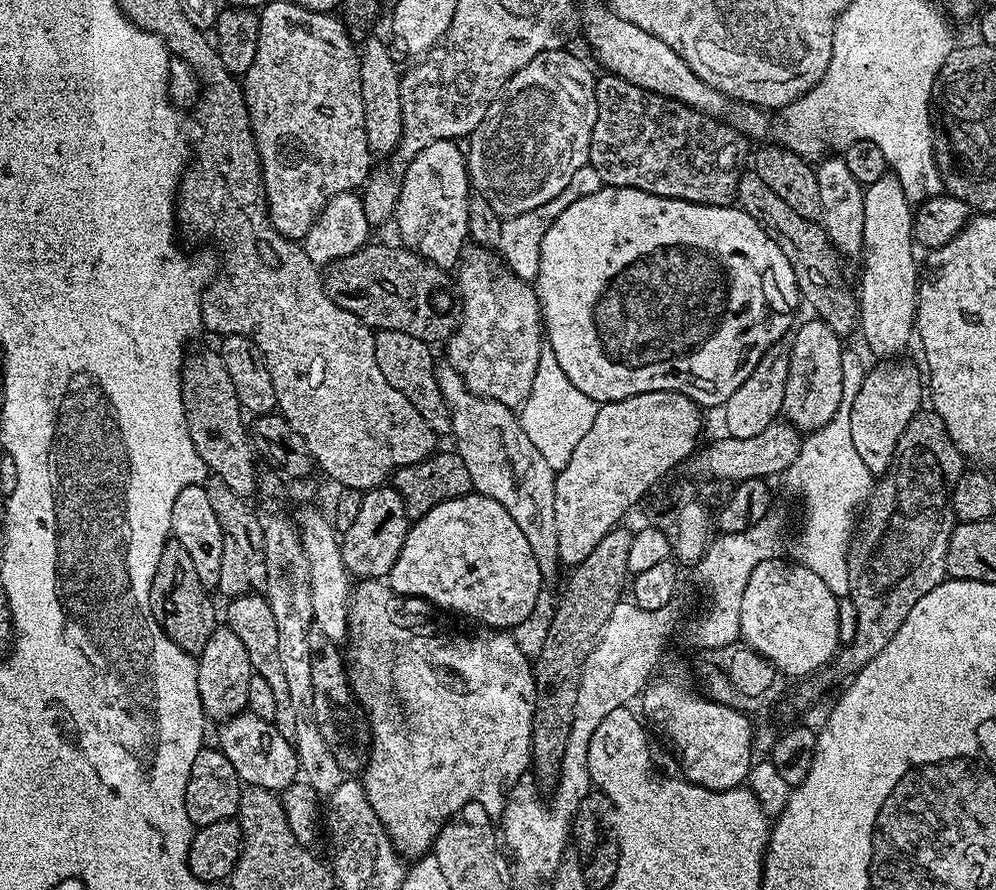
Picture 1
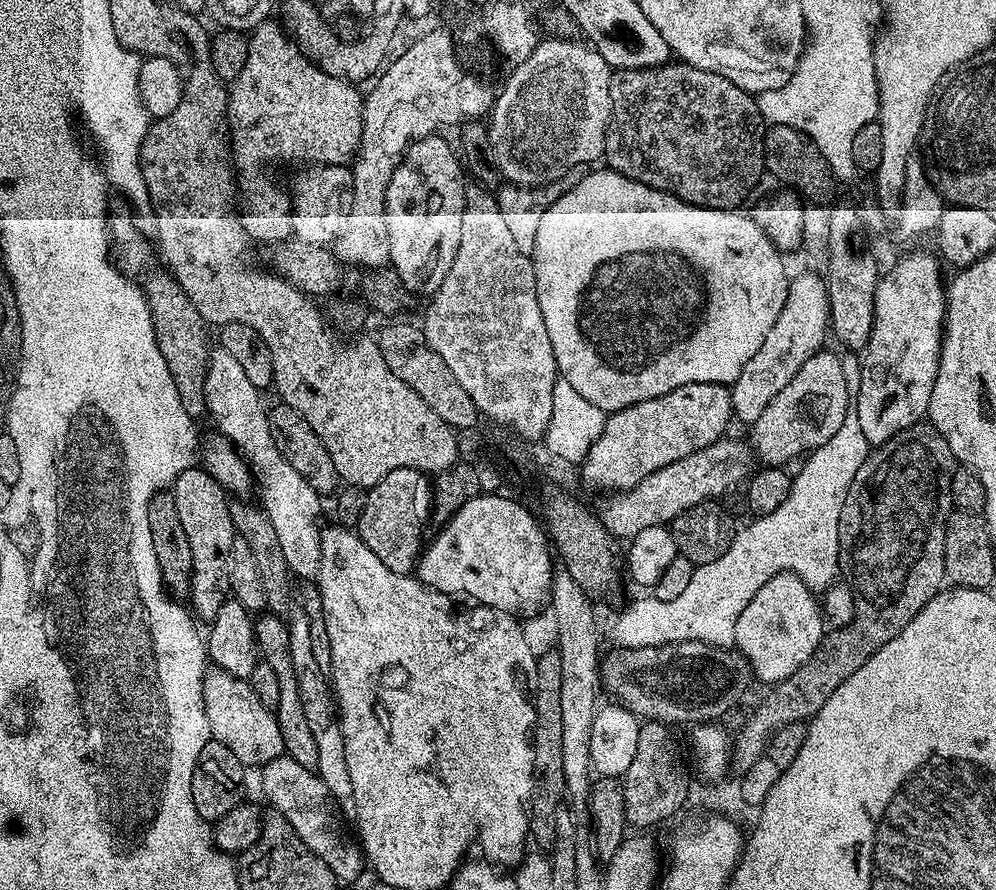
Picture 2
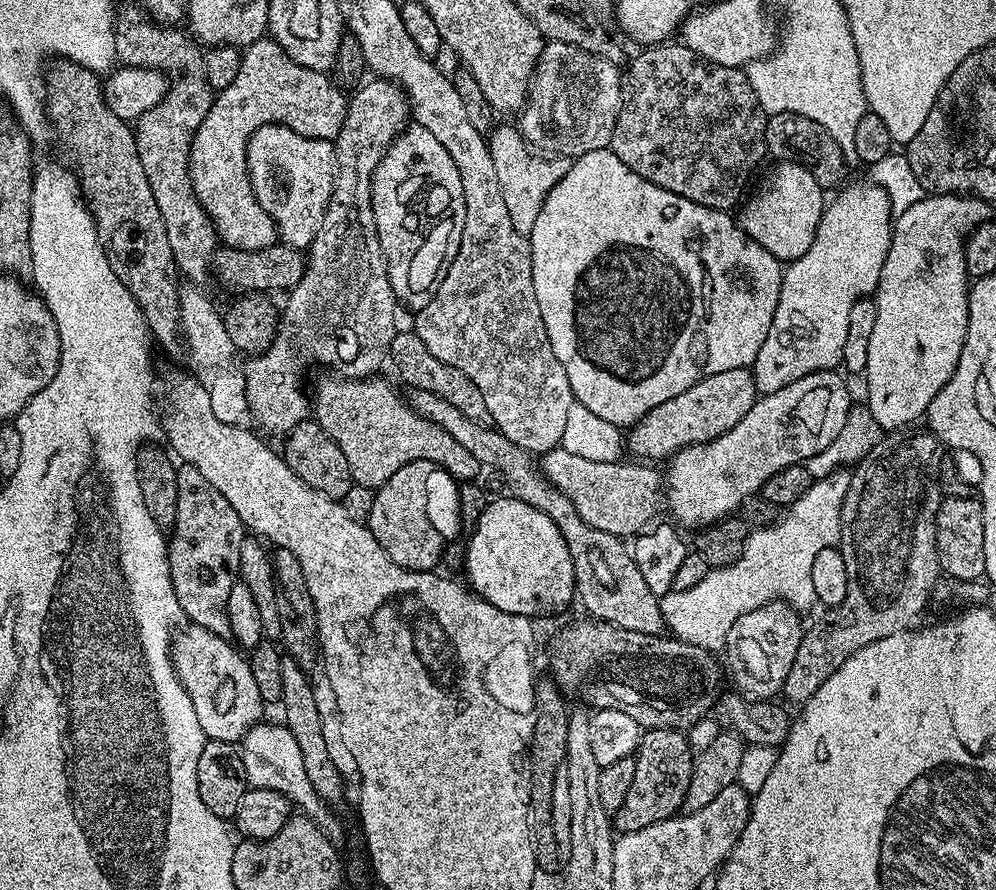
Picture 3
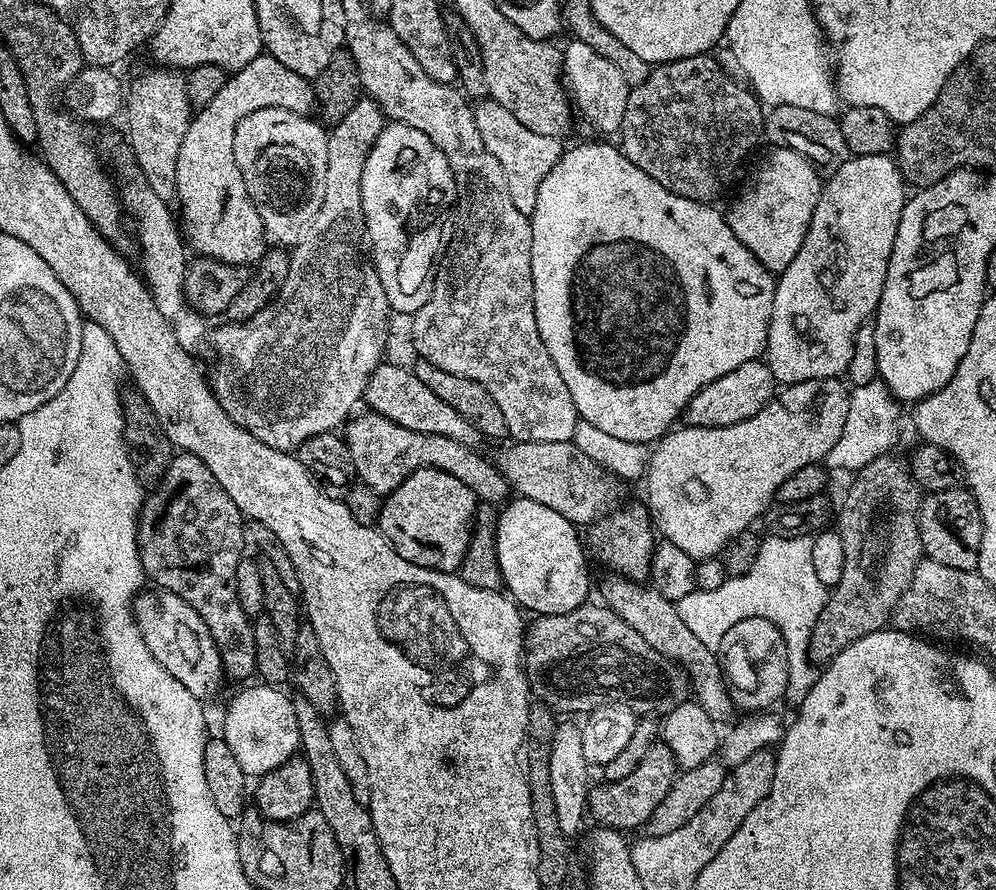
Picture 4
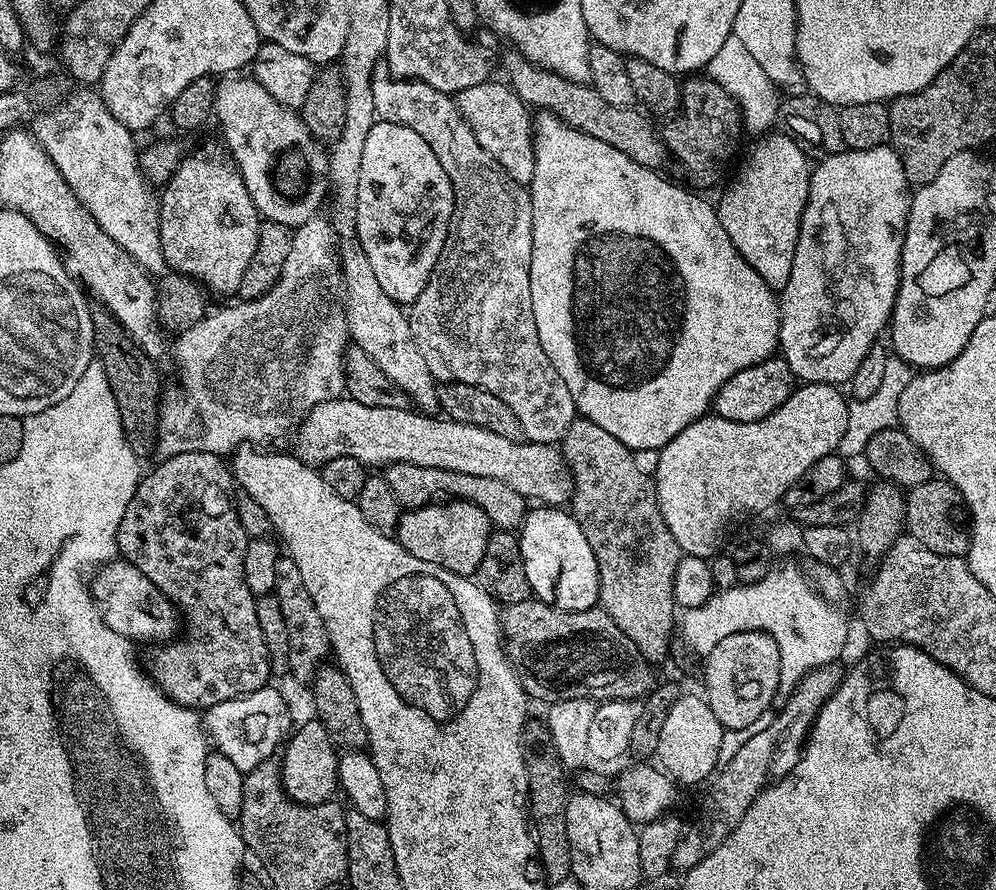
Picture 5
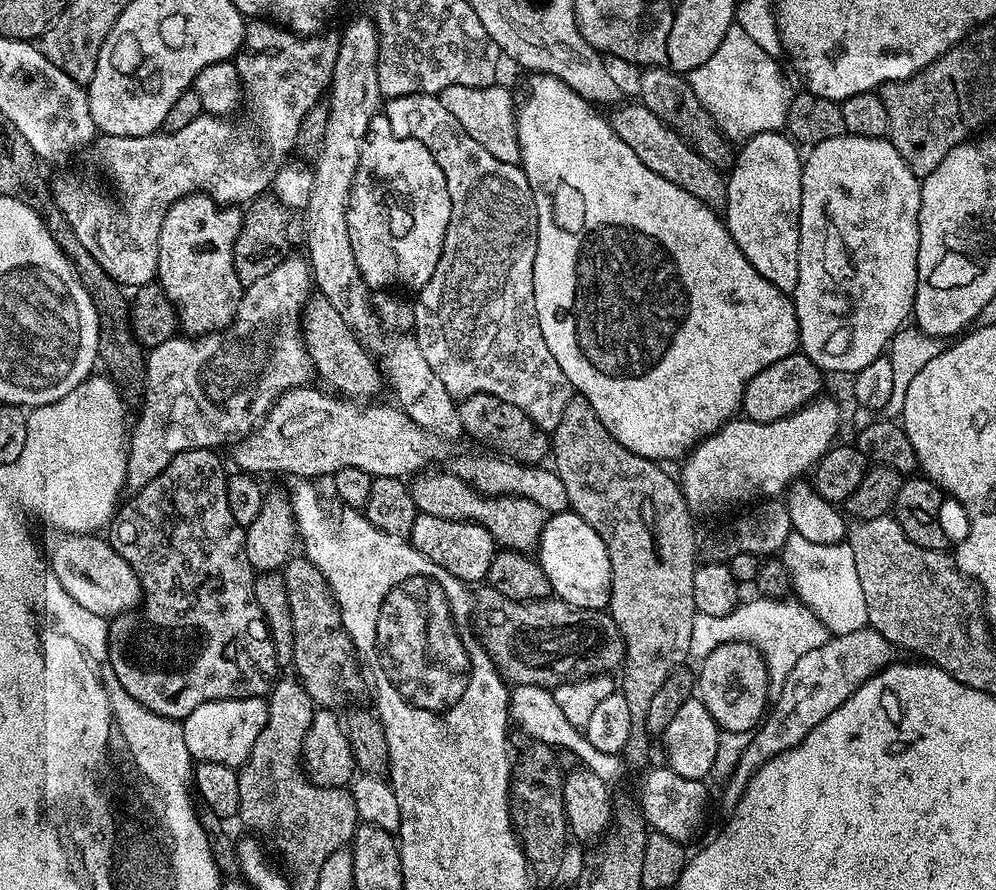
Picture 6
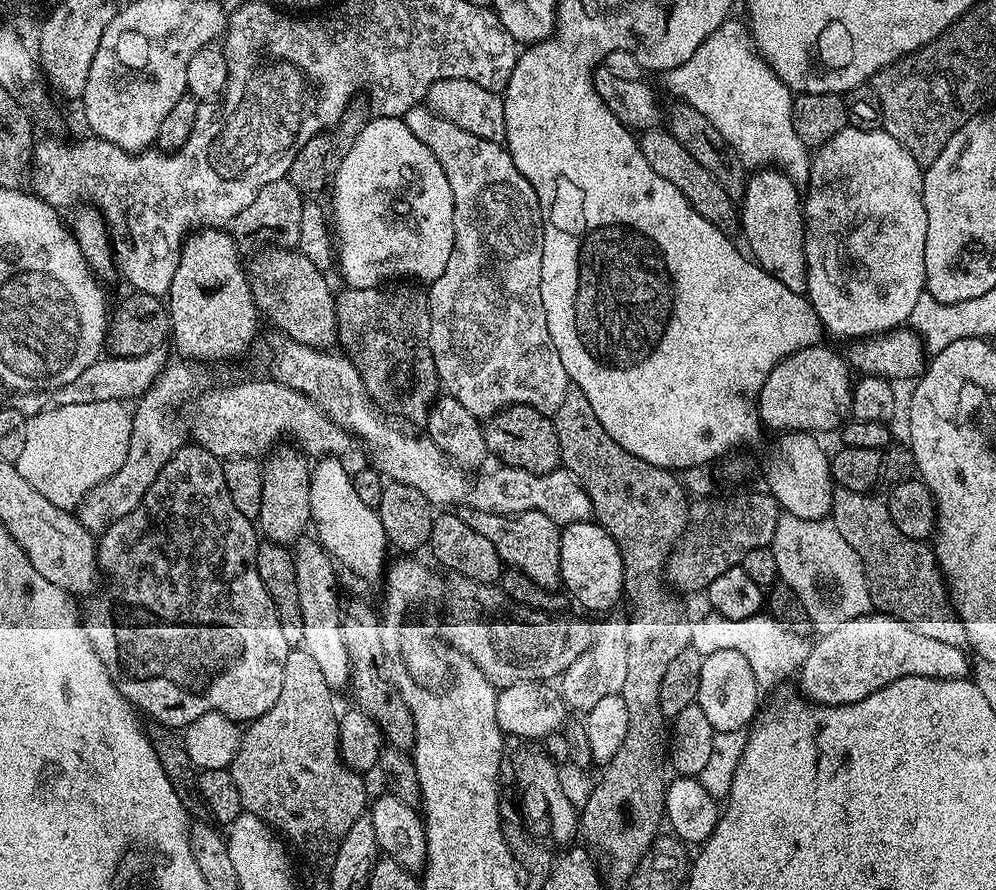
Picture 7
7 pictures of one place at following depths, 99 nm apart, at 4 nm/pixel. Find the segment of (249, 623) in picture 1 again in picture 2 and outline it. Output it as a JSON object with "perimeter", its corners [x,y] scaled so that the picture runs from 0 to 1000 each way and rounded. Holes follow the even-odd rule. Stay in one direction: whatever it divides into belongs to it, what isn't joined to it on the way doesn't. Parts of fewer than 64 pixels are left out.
{"perimeter":[[[265,690],[256,698],[256,703],[257,721],[264,745],[273,749],[275,757],[279,757],[280,783],[279,793],[275,799],[279,820],[283,820],[286,846],[291,852],[295,852],[295,856],[316,864],[319,856],[319,836],[315,834],[315,825],[312,824],[311,816],[307,812],[307,802],[303,799],[303,784],[299,784],[299,766],[295,763],[295,744],[291,744],[288,700],[276,690]]]}

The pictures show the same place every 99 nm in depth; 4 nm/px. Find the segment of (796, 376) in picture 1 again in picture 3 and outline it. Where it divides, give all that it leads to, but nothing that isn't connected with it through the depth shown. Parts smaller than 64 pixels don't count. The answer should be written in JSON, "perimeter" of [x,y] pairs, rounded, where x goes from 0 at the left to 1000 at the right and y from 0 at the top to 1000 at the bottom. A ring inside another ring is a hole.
{"perimeter":[[[839,416],[809,420],[809,425],[801,425],[801,429],[793,429],[789,434],[785,434],[785,438],[777,438],[777,443],[763,445],[757,452],[757,456],[753,456],[753,461],[749,461],[749,465],[745,469],[745,474],[741,474],[741,479],[733,479],[733,483],[729,483],[729,488],[725,488],[708,499],[698,499],[692,503],[687,503],[684,508],[674,513],[669,521],[669,525],[671,525],[671,530],[669,526],[669,571],[675,574],[676,582],[674,581],[674,583],[680,590],[688,589],[691,593],[697,593],[696,596],[708,594],[711,590],[719,588],[719,585],[734,581],[740,574],[738,571],[742,566],[749,565],[755,556],[758,558],[762,554],[763,547],[769,542],[769,537],[773,537],[773,533],[781,533],[781,528],[789,528],[789,524],[807,521],[809,517],[825,509],[825,506],[829,506],[837,497],[841,488],[844,487],[845,479],[849,479],[851,462],[857,454],[857,449],[851,446],[851,431],[842,422],[843,420]]]}

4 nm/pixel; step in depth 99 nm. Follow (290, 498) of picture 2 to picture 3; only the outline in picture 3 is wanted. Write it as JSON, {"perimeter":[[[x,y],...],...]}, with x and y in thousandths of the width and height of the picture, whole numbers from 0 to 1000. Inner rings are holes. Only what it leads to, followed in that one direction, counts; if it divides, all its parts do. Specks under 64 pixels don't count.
{"perimeter":[[[185,321],[181,325],[181,372],[187,388],[187,400],[189,396],[189,404],[193,408],[192,421],[207,437],[215,470],[223,470],[223,474],[231,474],[240,481],[249,481],[254,471],[247,445],[242,397],[237,394],[235,384],[231,384],[231,375],[227,375],[222,347],[217,347],[208,333],[197,324],[200,322]]]}

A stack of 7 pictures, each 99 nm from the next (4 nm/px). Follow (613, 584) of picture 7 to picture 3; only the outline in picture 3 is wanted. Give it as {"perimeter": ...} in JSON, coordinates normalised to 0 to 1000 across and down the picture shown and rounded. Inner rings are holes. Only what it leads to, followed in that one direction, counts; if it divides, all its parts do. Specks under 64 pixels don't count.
{"perimeter":[[[509,555],[503,558],[503,562],[491,561],[483,580],[476,587],[475,593],[478,594],[470,607],[470,621],[466,625],[466,638],[470,642],[469,655],[473,664],[488,676],[500,681],[500,685],[531,694],[554,692],[557,688],[564,687],[573,674],[575,678],[578,670],[576,634],[572,631],[568,607],[564,604],[560,591],[556,591],[556,587],[552,587],[552,582],[544,578],[544,573]]]}

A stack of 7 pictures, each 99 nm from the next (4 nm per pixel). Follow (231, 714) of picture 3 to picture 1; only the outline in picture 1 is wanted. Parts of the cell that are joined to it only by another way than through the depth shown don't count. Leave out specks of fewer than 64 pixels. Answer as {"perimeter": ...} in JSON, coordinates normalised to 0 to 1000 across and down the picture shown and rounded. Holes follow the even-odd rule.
{"perimeter":[[[244,798],[238,804],[232,804],[230,809],[224,810],[220,818],[219,839],[227,847],[227,852],[231,852],[231,861],[235,861],[239,874],[246,882],[263,883],[267,888],[281,892],[292,881],[298,880],[302,866],[294,833],[283,829],[283,825],[278,820],[274,810],[264,809],[256,804],[254,800]]]}

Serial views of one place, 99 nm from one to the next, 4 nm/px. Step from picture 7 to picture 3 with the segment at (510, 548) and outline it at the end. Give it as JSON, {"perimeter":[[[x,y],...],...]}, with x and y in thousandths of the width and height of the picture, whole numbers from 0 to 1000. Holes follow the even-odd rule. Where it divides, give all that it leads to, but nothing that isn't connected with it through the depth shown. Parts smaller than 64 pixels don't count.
{"perimeter":[[[333,425],[337,427],[325,427],[315,440],[315,471],[318,476],[327,483],[335,497],[339,497],[339,506],[347,513],[347,519],[351,524],[351,533],[354,540],[374,551],[382,548],[396,533],[396,528],[404,528],[408,519],[423,517],[424,519],[436,519],[444,524],[460,542],[477,540],[481,530],[484,530],[484,522],[476,510],[469,508],[458,493],[444,479],[424,470],[415,461],[413,453],[406,449],[398,442],[398,436],[394,431],[389,431],[383,425]]]}

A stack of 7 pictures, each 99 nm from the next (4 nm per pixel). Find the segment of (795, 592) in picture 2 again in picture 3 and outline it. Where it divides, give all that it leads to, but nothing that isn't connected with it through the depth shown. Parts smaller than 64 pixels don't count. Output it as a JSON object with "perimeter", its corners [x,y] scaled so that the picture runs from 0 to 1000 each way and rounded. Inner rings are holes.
{"perimeter":[[[774,674],[769,681],[761,685],[753,685],[733,703],[733,712],[729,725],[731,746],[735,749],[735,760],[739,763],[738,772],[744,779],[755,784],[775,784],[778,778],[782,779],[789,766],[789,757],[793,757],[793,748],[797,748],[797,735],[801,735],[803,719],[807,716],[808,707],[803,706],[804,689],[786,674]]]}

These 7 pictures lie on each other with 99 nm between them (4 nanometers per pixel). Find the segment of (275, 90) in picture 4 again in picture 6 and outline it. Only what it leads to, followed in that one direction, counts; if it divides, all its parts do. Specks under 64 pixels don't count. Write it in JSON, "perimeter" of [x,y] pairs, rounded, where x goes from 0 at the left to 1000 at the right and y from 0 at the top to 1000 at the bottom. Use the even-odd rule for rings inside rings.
{"perimeter":[[[204,218],[185,220],[175,226],[163,249],[159,318],[177,343],[180,367],[192,379],[222,373],[237,358],[243,320],[233,296],[237,269],[244,253],[245,245],[240,233],[220,229],[213,221]]]}

